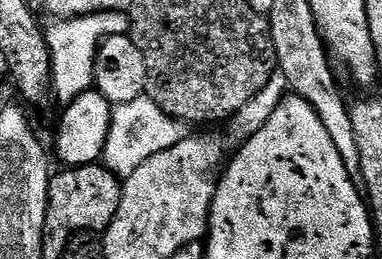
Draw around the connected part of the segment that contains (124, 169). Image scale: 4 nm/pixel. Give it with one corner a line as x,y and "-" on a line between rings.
145,96
132,100
128,104
114,106
110,115
110,131
101,161
107,170
119,176
129,176
144,164
156,152
164,152
164,148
172,148
172,144
183,141
183,123
175,122
152,99

